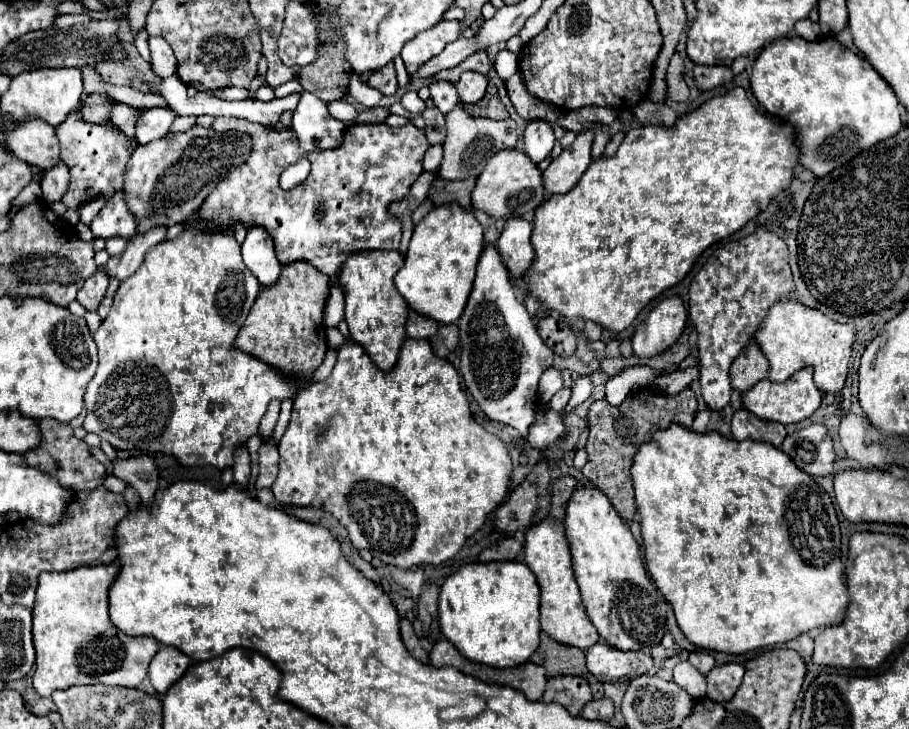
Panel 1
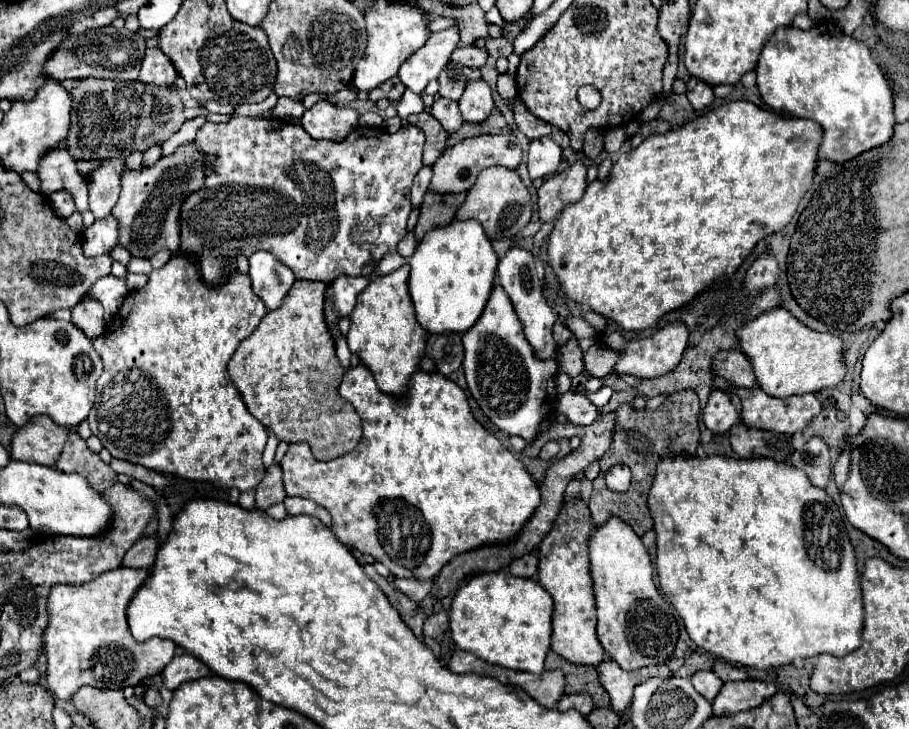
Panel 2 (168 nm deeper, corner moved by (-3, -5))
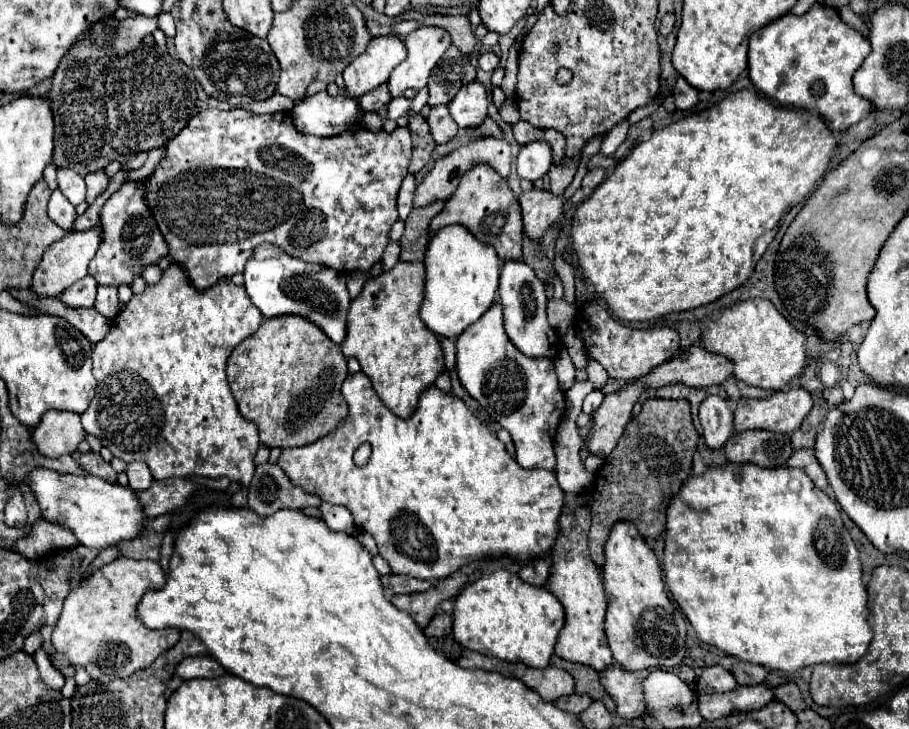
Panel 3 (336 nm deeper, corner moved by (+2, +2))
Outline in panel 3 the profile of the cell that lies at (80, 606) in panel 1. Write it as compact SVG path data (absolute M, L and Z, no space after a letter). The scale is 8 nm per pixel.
M118 558L102 566L88 580L78 582L64 600L60 620L52 632L52 644L56 652L70 664L84 666L88 674L100 684L116 678L128 678L136 670L148 668L180 638L180 630L176 628L150 630L138 620L136 606L142 594L162 588L164 582L166 574L154 560Z

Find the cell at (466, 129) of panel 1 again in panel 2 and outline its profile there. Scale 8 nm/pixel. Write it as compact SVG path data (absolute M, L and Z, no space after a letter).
M505 133L505 135L477 135L477 137L467 137L459 141L457 145L445 149L445 153L435 161L433 165L433 179L429 189L437 193L461 193L469 191L475 181L479 171L493 167L493 165L503 165L509 169L517 169L521 163L521 145L515 137L515 133Z

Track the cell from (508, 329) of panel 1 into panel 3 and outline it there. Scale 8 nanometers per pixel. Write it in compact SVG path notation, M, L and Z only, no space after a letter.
M496 304L492 310L488 310L478 322L468 326L464 334L458 336L456 340L456 372L466 388L466 392L480 402L480 406L502 426L510 432L512 442L516 446L516 460L522 468L546 468L554 470L556 468L556 456L554 456L554 436L558 430L560 420L564 418L566 412L566 400L564 392L560 390L554 362L548 358L528 358L522 352L516 350L516 346L506 338L504 332L504 322L502 322L502 306Z

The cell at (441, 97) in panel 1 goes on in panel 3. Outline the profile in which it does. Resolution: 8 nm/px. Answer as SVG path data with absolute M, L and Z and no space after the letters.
M434 106L428 116L428 124L430 124L430 132L436 144L450 142L458 134L458 126L456 122L452 122L448 106Z

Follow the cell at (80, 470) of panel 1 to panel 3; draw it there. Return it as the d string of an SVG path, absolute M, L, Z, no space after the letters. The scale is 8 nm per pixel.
M74 452L72 456L86 468L88 474L100 476L100 478L104 478L108 482L116 482L118 480L118 472L108 462L104 462L100 454L96 454L96 452L90 452L90 454L78 454L78 452Z

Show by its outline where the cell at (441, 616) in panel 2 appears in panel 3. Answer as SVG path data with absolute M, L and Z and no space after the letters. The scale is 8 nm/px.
M436 614L432 618L432 622L424 628L424 634L430 638L442 638L442 636L448 636L452 634L452 616L450 614Z

